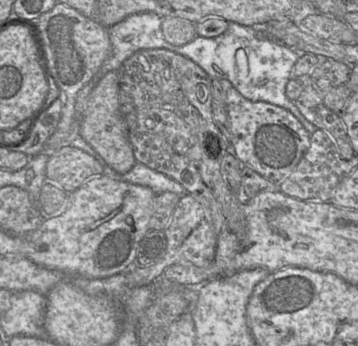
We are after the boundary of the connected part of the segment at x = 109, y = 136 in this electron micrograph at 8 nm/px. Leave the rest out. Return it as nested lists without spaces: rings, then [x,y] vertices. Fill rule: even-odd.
[[[110,71],[100,78],[89,94],[79,129],[81,137],[116,172],[127,173],[136,163],[128,129],[120,111],[117,71]]]

